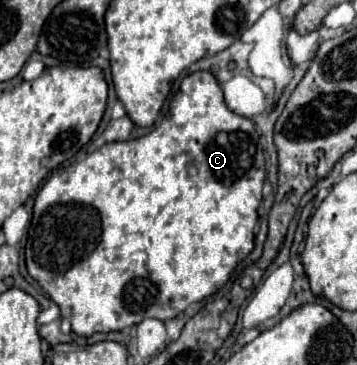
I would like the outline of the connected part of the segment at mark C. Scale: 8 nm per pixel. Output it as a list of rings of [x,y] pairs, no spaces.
[[[200,70],[188,74],[180,86],[180,92],[172,100],[176,100],[176,114],[170,112],[168,124],[164,122],[160,126],[162,134],[146,134],[136,140],[104,144],[96,152],[88,154],[84,160],[54,170],[36,196],[32,226],[26,242],[26,268],[28,274],[34,280],[38,280],[38,284],[44,288],[44,292],[50,294],[50,298],[60,306],[62,318],[70,320],[72,330],[78,336],[88,338],[94,332],[124,330],[128,326],[140,324],[144,318],[158,318],[158,320],[174,318],[180,312],[184,312],[190,304],[200,302],[206,296],[220,290],[228,282],[234,268],[254,248],[254,228],[258,222],[258,206],[262,202],[262,184],[266,178],[266,158],[264,158],[264,148],[260,146],[262,134],[256,132],[256,124],[250,118],[240,116],[228,108],[220,82],[212,72]]]

